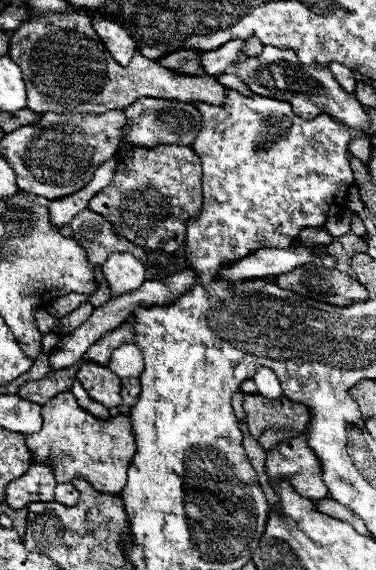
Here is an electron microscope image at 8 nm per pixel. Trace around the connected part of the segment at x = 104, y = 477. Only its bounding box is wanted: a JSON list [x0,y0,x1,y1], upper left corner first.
[26,392,136,494]

